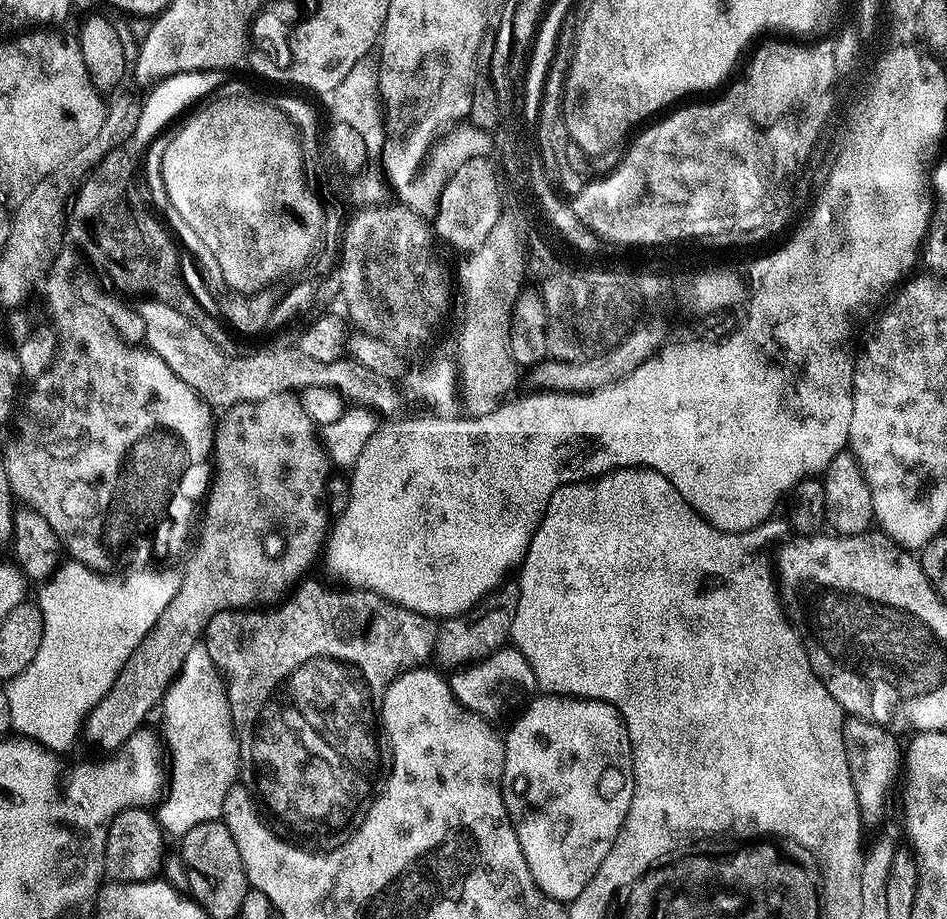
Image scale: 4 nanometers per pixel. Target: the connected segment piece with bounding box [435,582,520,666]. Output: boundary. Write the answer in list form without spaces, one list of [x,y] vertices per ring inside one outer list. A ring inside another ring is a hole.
[[[508,582],[499,590],[487,595],[479,604],[461,616],[449,616],[439,625],[436,634],[435,655],[451,666],[467,666],[500,651],[509,643],[512,623],[518,606],[519,583]]]

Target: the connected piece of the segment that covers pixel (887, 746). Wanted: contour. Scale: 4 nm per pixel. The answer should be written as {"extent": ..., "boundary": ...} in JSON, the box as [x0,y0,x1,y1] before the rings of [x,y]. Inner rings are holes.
{"extent":[844,718,901,825],"boundary":[[[848,718],[844,721],[846,762],[850,766],[850,778],[854,782],[854,794],[858,794],[860,818],[865,825],[872,824],[884,810],[888,790],[896,778],[901,751],[896,746],[897,737],[869,720]],[[900,756],[900,758],[899,758]]]}

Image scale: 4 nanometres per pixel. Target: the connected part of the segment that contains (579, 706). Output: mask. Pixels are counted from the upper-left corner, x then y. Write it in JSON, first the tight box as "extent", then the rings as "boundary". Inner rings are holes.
{"extent":[500,694,636,902],"boundary":[[[540,694],[528,701],[526,707],[511,721],[512,729],[504,742],[504,773],[500,779],[500,793],[508,811],[510,822],[518,834],[518,846],[522,846],[522,854],[526,858],[526,866],[530,866],[530,874],[534,874],[534,882],[543,890],[544,895],[561,902],[571,902],[582,894],[586,882],[598,874],[598,866],[610,854],[614,842],[624,825],[626,814],[636,796],[636,782],[632,769],[632,743],[628,737],[629,725],[624,724],[625,717],[614,706],[596,700],[582,700],[575,696],[554,696]]]}

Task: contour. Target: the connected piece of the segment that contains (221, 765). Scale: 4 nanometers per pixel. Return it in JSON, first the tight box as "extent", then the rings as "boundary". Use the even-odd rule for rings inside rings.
{"extent":[156,640,240,838],"boundary":[[[202,640],[190,648],[182,670],[167,688],[161,700],[161,714],[160,732],[172,760],[169,754],[165,800],[159,803],[156,817],[167,835],[182,838],[194,826],[221,817],[226,794],[239,775],[240,746],[232,726],[227,685]]]}

